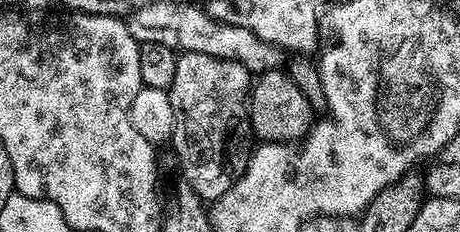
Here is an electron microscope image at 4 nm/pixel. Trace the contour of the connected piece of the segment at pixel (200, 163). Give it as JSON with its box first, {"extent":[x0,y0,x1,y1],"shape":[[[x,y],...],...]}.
{"extent":[168,52,252,203],"shape":[[[183,52],[176,63],[176,79],[172,79],[172,83],[168,90],[172,103],[172,112],[175,116],[172,146],[174,145],[174,153],[178,156],[178,165],[182,168],[182,177],[186,180],[183,182],[185,182],[193,193],[200,195],[203,201],[207,203],[215,201],[220,195],[224,195],[224,191],[228,191],[228,187],[232,187],[232,183],[236,183],[238,176],[246,170],[246,162],[250,160],[250,154],[252,152],[252,130],[250,128],[248,98],[251,84],[252,73],[239,61],[233,61],[232,59],[214,58],[212,55]]]}

